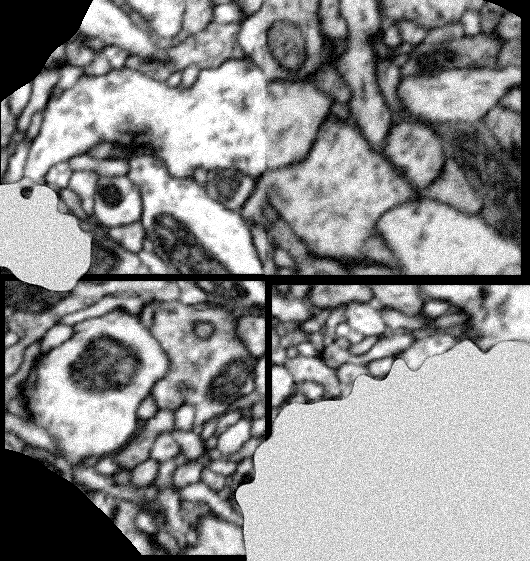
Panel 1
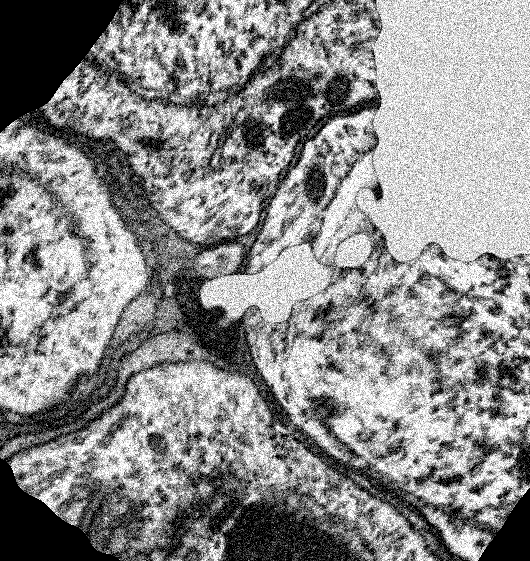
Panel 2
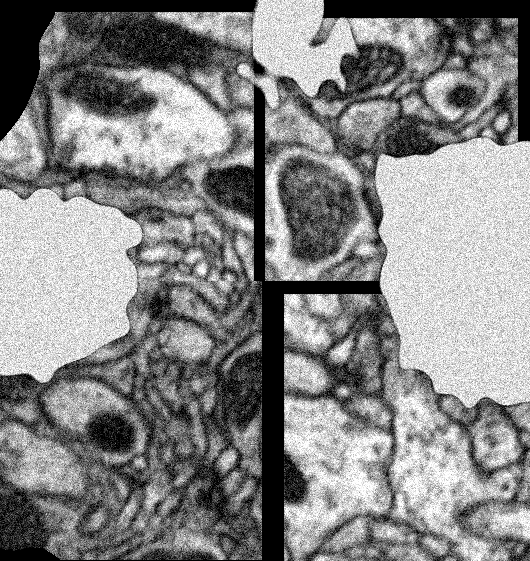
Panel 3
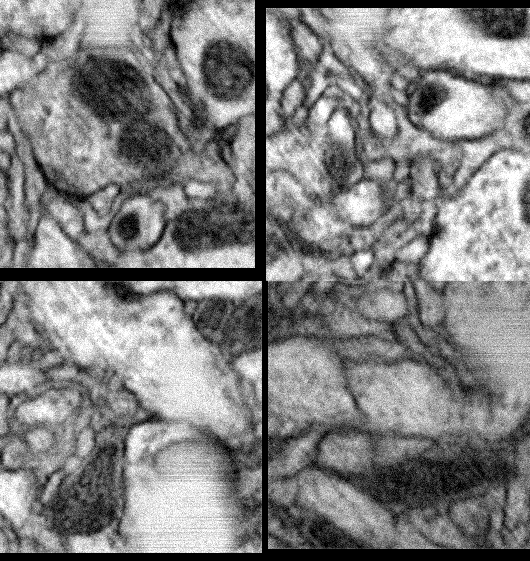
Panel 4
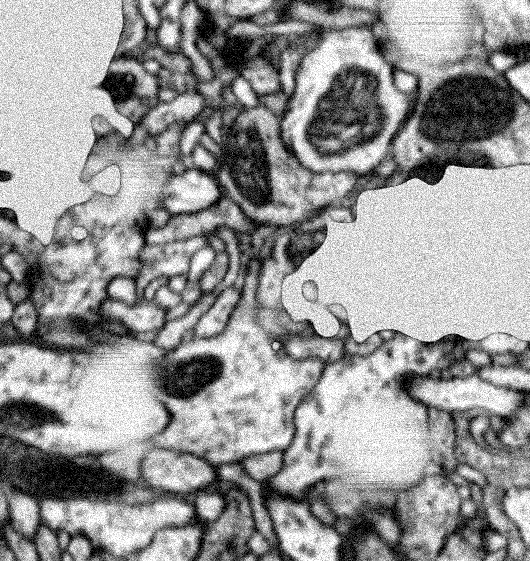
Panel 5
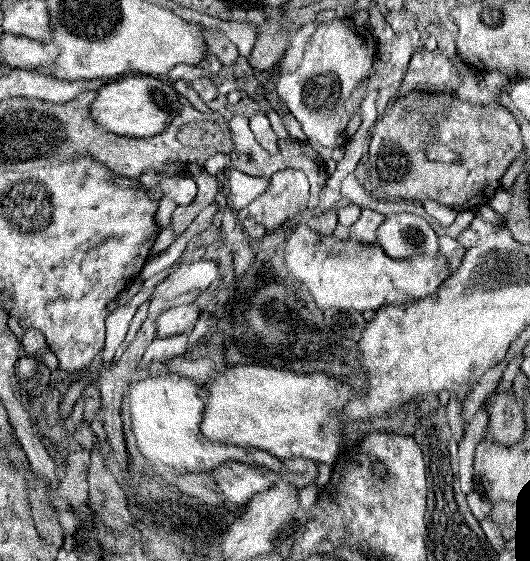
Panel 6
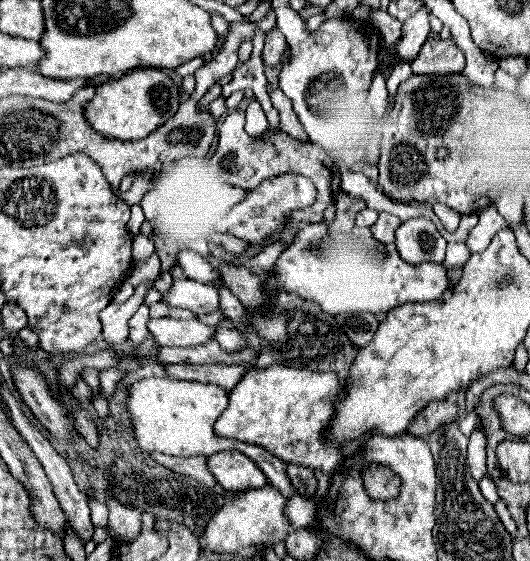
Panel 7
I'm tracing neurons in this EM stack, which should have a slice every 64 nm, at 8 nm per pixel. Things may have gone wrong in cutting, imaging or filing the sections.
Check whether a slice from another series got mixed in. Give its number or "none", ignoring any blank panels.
2

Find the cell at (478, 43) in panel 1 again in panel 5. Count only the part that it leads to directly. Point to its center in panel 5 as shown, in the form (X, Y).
(227, 542)

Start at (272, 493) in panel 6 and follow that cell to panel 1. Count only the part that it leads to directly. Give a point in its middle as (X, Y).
(462, 95)

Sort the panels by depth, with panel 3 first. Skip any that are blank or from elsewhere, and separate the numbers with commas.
3, 5, 1, 4, 7, 6

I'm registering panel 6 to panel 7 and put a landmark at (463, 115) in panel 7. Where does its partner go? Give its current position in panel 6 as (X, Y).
(452, 122)

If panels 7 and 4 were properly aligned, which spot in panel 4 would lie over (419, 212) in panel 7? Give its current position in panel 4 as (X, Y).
(136, 190)

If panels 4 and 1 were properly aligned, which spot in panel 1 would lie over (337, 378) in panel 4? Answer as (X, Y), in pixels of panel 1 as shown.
(355, 221)

